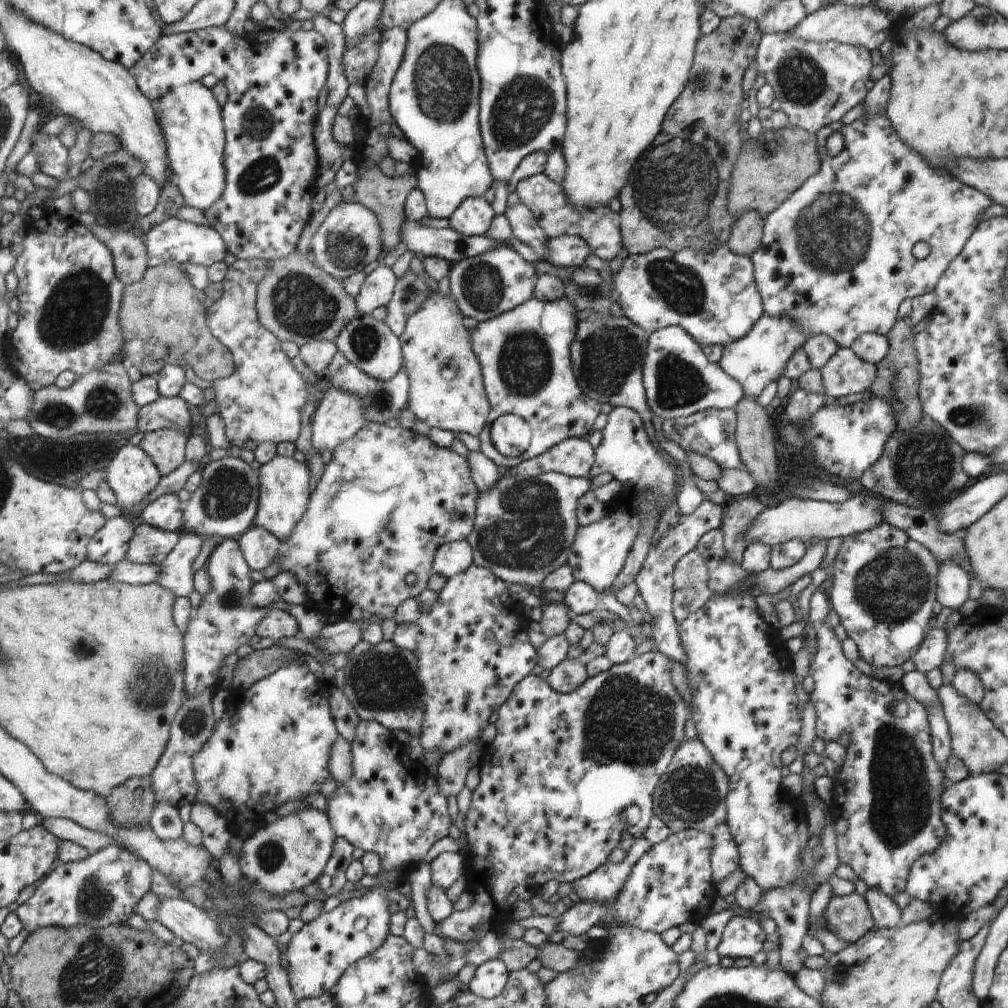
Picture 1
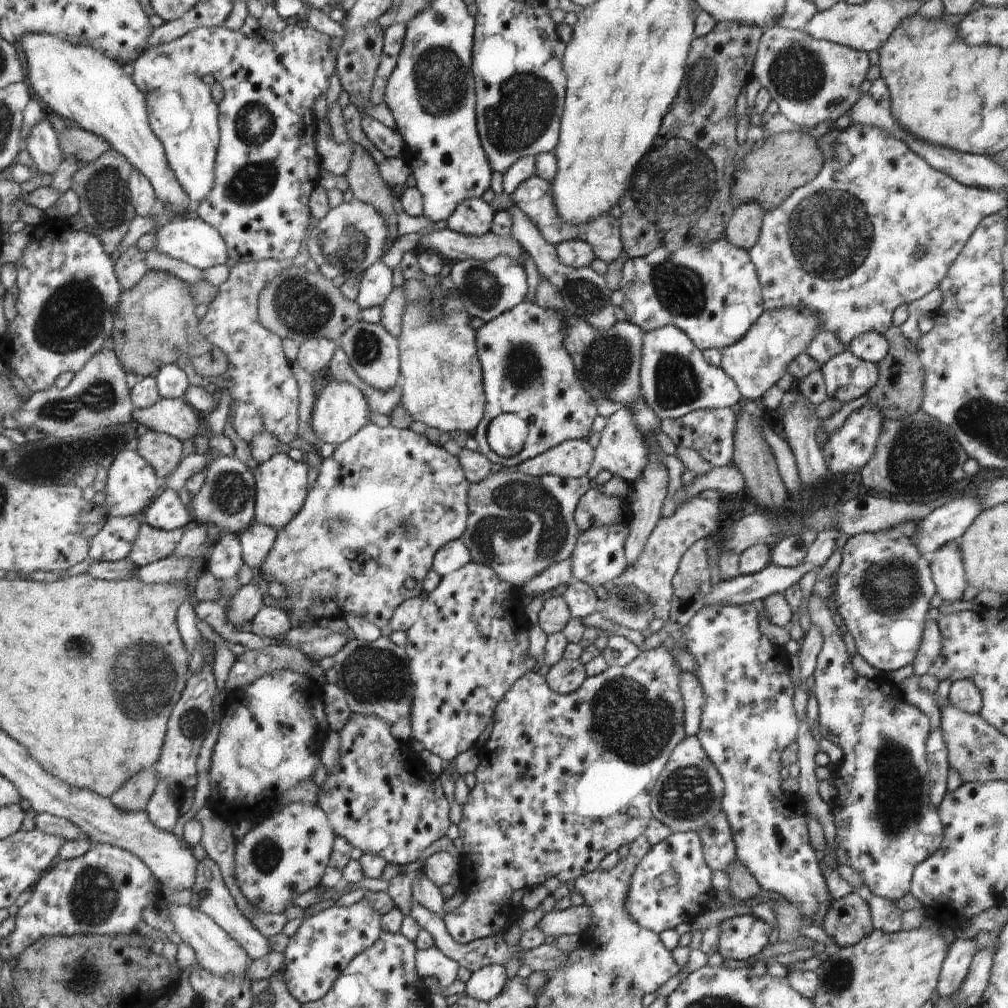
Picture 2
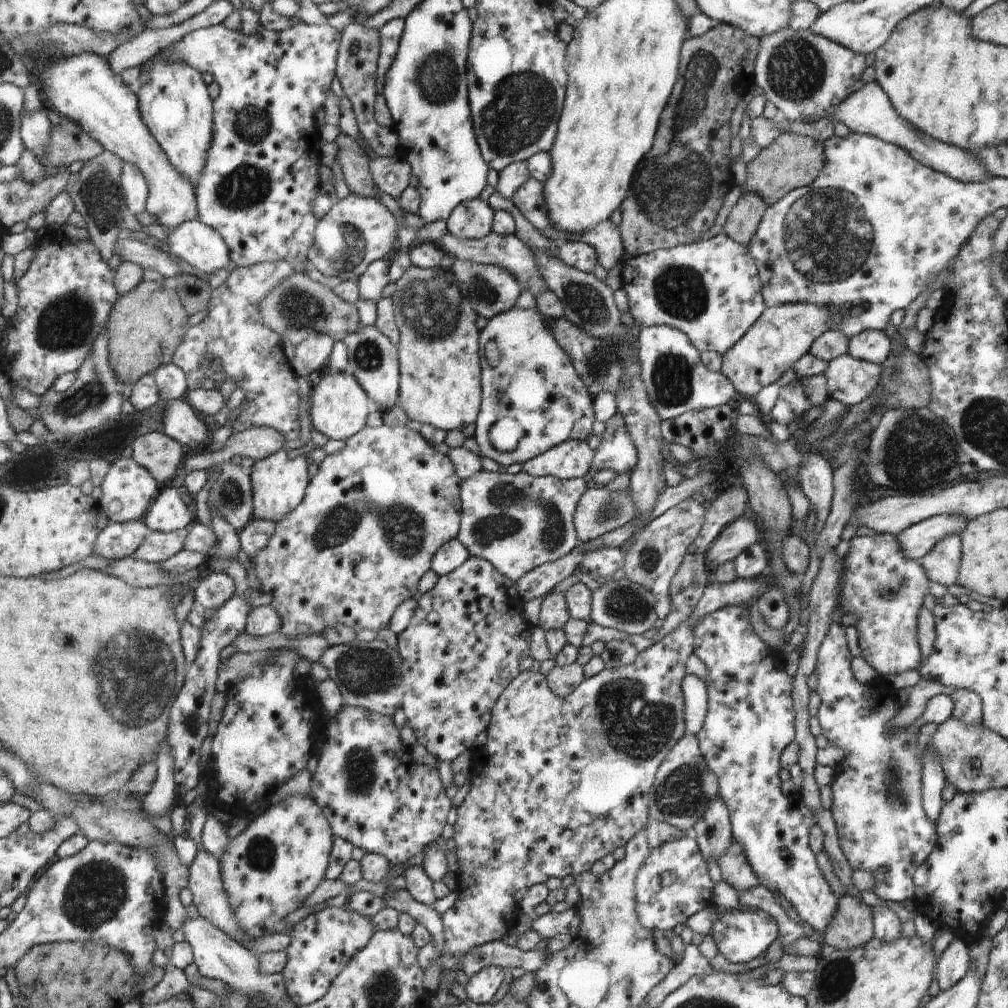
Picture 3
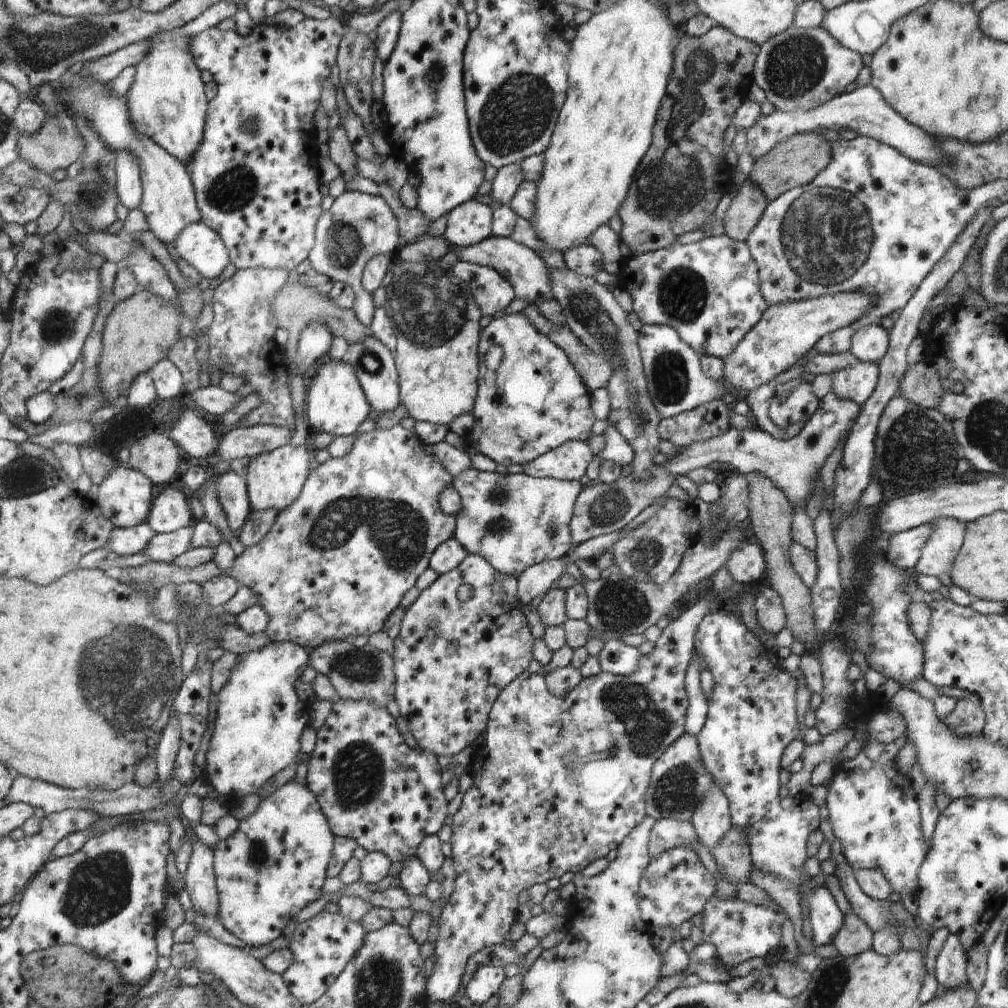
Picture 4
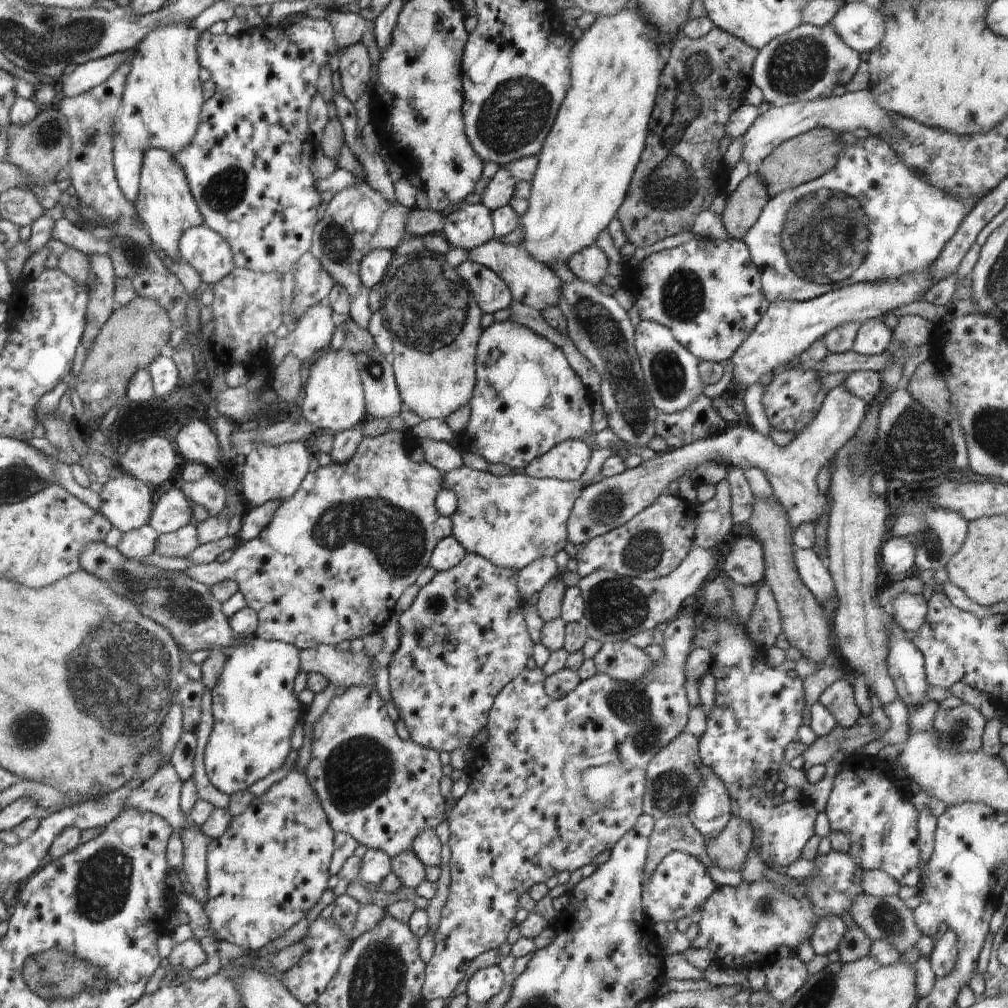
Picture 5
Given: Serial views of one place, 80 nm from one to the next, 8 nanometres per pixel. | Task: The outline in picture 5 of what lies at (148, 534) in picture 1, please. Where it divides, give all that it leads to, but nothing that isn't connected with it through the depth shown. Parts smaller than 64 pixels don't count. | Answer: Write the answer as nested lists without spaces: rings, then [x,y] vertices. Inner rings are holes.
[[[195,522],[171,533],[162,533],[157,538],[155,552],[166,556],[188,557],[201,545]]]

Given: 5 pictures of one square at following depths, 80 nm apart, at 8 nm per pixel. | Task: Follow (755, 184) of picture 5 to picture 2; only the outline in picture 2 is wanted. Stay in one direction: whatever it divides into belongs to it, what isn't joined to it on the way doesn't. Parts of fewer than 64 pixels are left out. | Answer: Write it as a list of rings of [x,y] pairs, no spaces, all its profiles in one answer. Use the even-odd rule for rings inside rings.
[[[748,202],[748,204],[737,206],[726,228],[726,240],[732,246],[749,252],[760,238],[765,212],[758,202]]]

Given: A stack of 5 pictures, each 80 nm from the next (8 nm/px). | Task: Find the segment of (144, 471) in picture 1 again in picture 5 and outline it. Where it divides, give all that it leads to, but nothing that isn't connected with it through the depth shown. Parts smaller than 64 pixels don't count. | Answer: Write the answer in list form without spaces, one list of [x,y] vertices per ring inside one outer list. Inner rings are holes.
[[[126,472],[110,479],[99,495],[102,500],[100,512],[123,533],[146,524],[155,508],[148,486]]]

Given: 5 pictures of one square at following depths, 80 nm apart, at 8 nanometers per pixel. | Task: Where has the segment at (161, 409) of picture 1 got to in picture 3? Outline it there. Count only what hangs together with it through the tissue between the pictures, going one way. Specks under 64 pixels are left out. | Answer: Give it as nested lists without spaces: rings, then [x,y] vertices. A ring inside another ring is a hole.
[[[186,399],[168,400],[164,408],[163,434],[176,439],[182,446],[200,448],[210,440],[209,430],[198,418]]]

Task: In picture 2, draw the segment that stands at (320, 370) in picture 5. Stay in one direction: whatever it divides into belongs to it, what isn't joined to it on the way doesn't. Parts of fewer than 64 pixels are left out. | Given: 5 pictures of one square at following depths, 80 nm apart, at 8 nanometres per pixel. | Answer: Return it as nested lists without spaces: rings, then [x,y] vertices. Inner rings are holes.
[[[329,377],[329,382],[322,388],[322,392],[316,398],[312,412],[312,430],[315,433],[318,446],[322,443],[342,445],[342,442],[349,441],[368,425],[368,402],[366,395],[362,394],[358,387],[350,382],[338,382]]]

